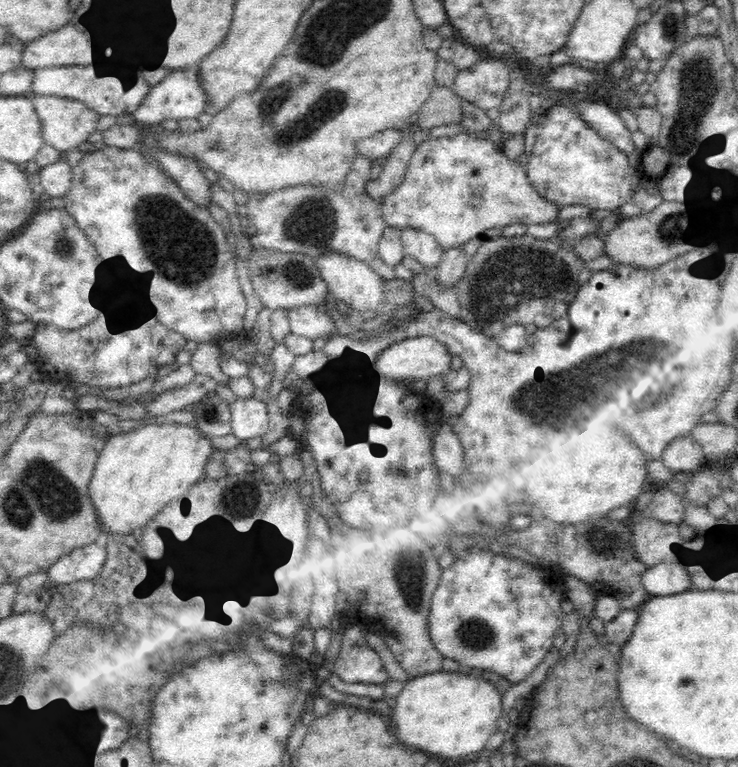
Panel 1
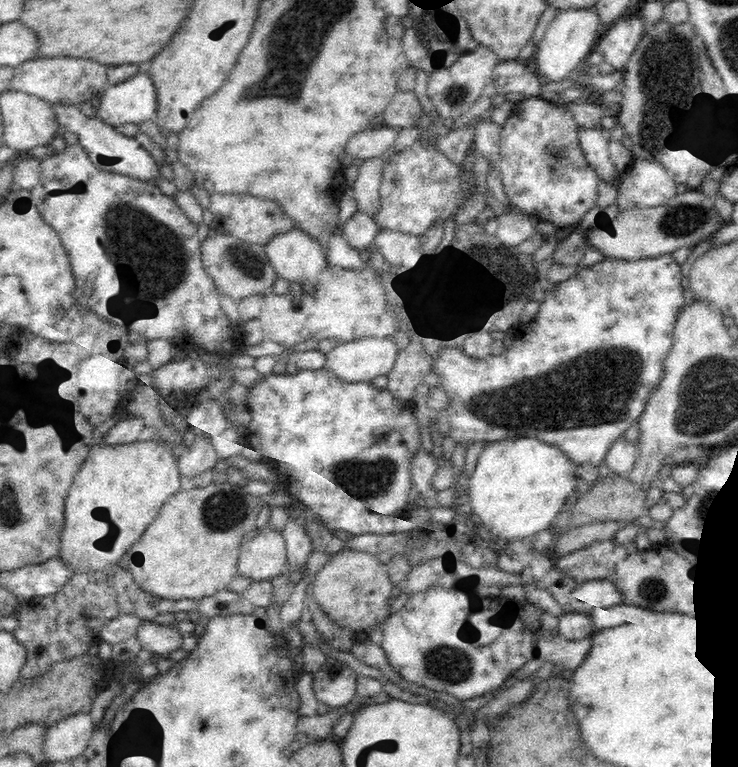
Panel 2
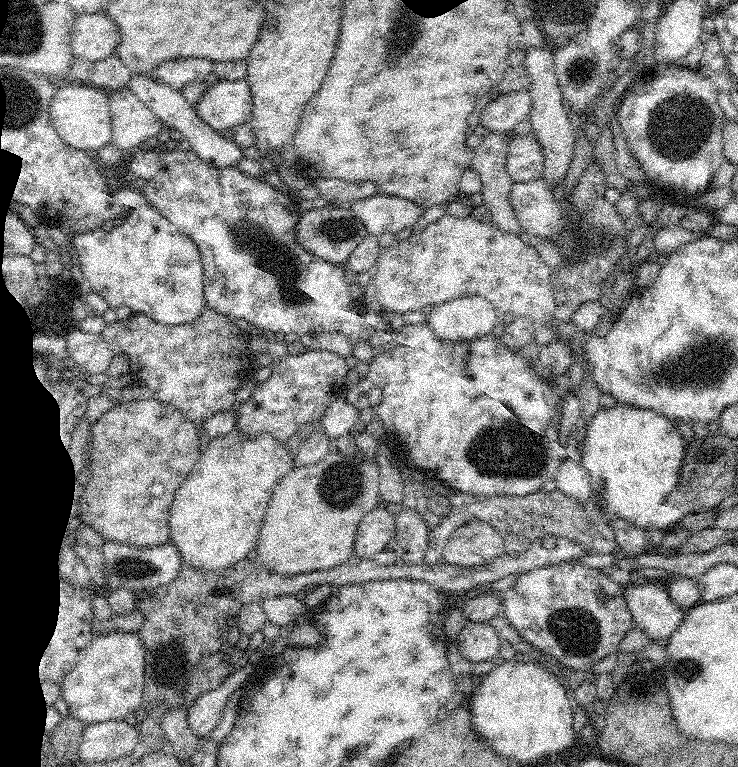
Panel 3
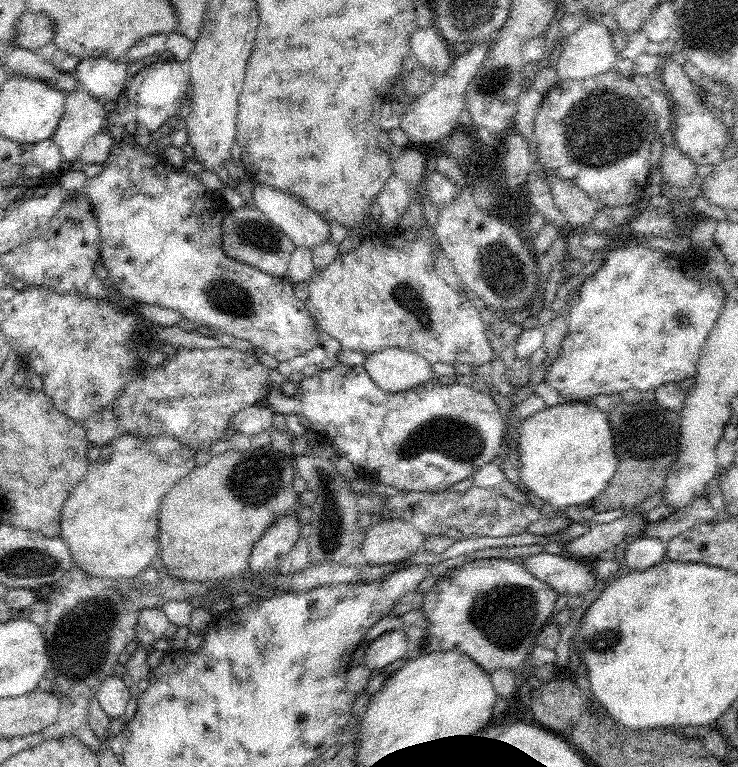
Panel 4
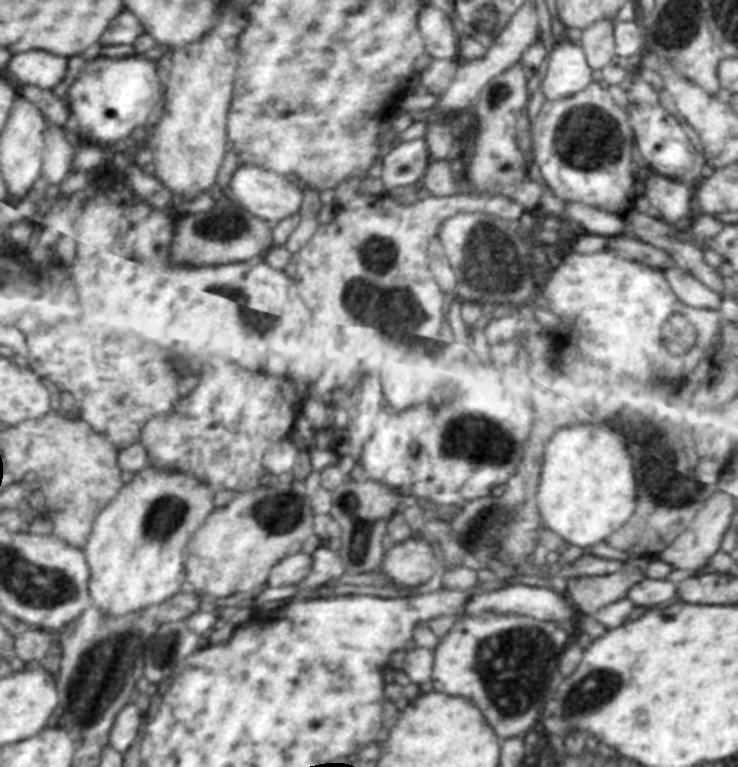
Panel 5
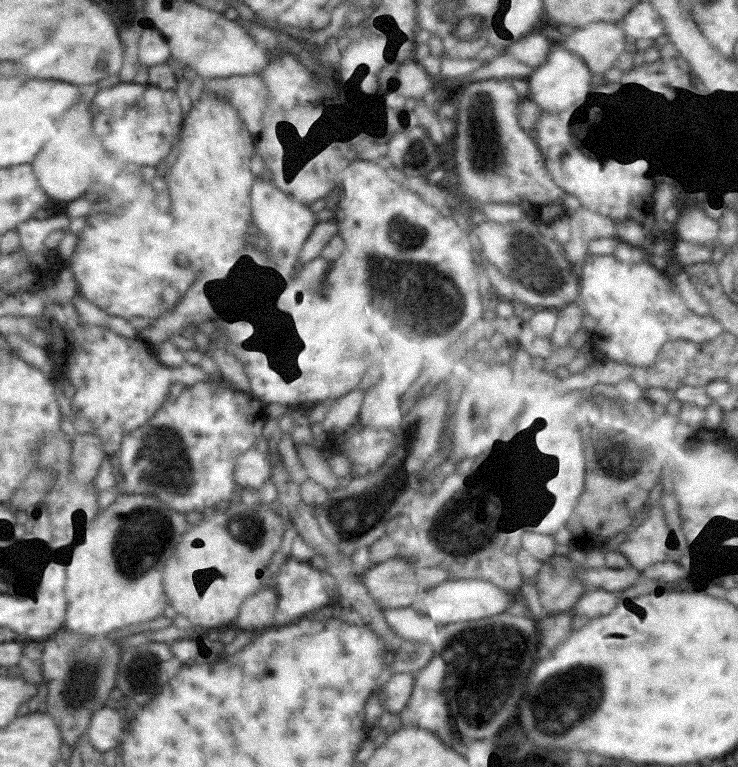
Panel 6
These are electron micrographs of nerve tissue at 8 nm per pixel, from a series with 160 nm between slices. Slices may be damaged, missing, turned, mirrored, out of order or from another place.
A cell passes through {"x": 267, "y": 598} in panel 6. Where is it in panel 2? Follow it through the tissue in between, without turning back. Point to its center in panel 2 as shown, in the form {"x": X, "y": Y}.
{"x": 263, "y": 557}

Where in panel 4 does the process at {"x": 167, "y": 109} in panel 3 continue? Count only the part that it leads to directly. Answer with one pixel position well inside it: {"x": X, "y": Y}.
{"x": 104, "y": 80}

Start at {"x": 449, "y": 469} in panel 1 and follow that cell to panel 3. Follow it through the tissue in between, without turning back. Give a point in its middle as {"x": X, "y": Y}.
{"x": 573, "y": 481}

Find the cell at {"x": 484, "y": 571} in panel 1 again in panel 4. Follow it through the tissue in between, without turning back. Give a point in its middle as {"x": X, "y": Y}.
{"x": 490, "y": 608}

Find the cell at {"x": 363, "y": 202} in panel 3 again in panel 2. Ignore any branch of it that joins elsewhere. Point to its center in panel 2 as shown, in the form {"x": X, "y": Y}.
{"x": 297, "y": 257}

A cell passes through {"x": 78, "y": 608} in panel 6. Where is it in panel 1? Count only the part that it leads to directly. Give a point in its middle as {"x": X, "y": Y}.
{"x": 138, "y": 473}

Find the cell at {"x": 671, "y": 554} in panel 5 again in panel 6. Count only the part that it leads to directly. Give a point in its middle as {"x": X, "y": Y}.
{"x": 653, "y": 543}

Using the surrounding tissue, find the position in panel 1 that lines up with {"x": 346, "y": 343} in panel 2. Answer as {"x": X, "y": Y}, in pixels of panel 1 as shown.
{"x": 381, "y": 347}

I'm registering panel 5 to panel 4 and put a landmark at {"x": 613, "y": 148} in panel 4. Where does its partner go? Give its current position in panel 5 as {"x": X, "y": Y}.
{"x": 592, "y": 150}

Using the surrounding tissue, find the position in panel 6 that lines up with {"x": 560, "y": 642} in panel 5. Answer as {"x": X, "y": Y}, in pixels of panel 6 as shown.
{"x": 541, "y": 630}

